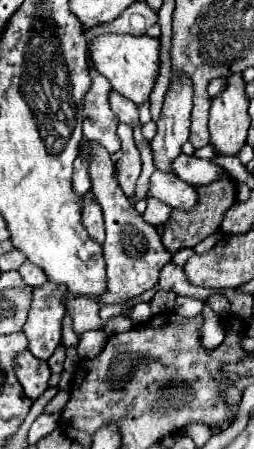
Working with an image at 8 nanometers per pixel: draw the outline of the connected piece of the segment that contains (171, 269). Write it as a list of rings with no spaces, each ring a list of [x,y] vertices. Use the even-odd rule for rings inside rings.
[[[168,262],[162,266],[160,270],[160,280],[158,280],[158,286],[162,286],[164,290],[172,290],[176,294],[186,294],[186,296],[192,296],[192,298],[208,298],[210,296],[210,290],[206,288],[198,288],[194,284],[188,282],[184,270],[180,266],[176,266],[174,262]]]

